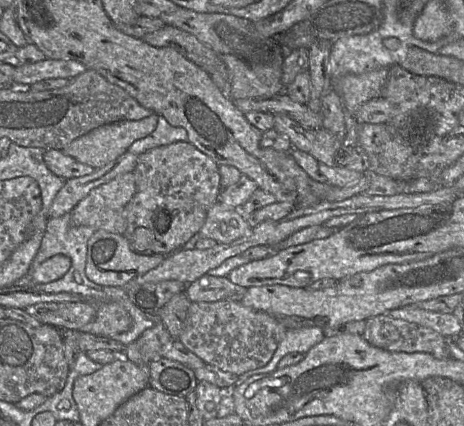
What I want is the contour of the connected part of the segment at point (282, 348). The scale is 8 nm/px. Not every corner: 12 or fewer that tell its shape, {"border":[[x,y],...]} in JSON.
{"border":[[322,328],[289,329],[271,360],[243,373],[240,380],[277,369],[289,353],[305,355],[324,339]]}

